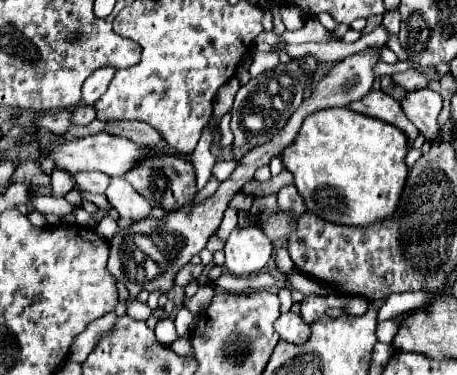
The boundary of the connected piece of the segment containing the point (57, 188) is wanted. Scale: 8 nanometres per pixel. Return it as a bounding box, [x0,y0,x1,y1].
[52,168,72,198]

